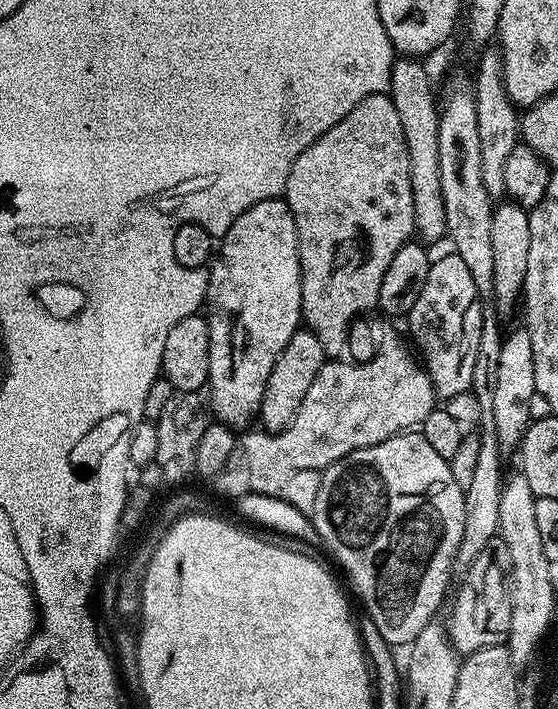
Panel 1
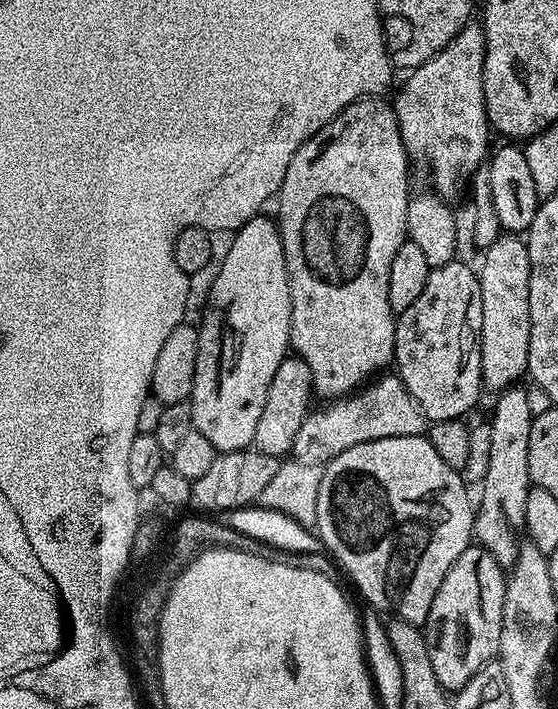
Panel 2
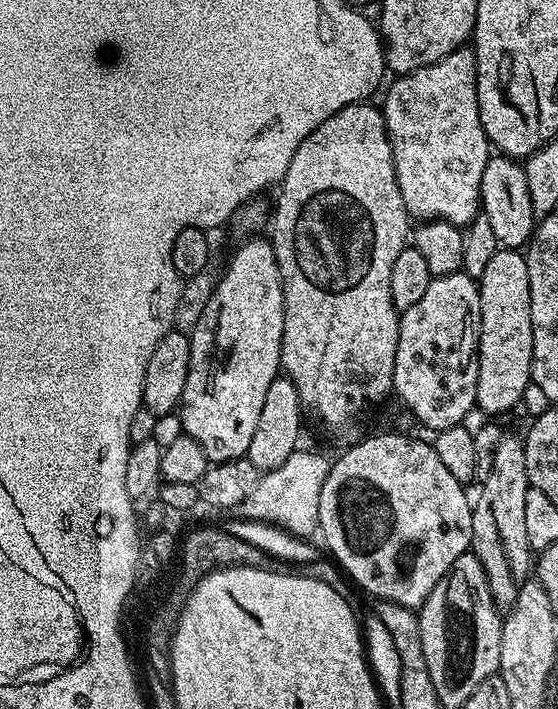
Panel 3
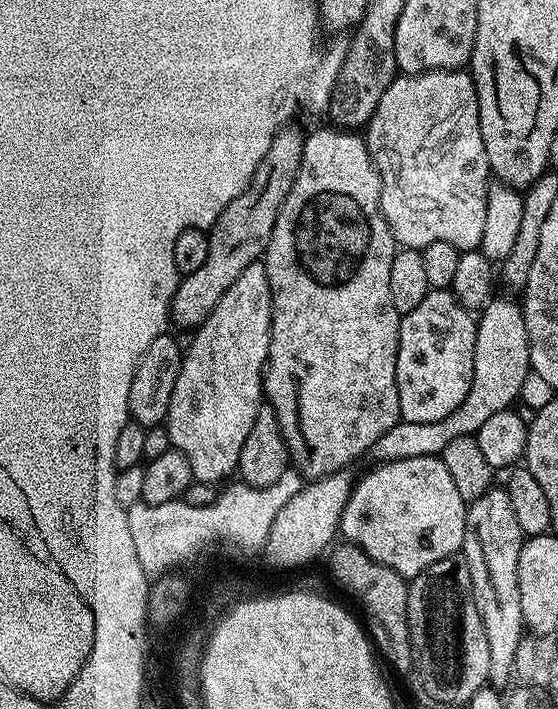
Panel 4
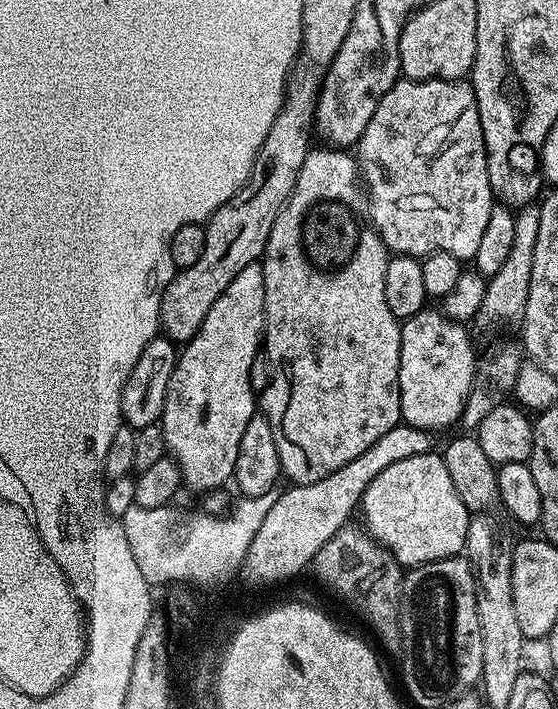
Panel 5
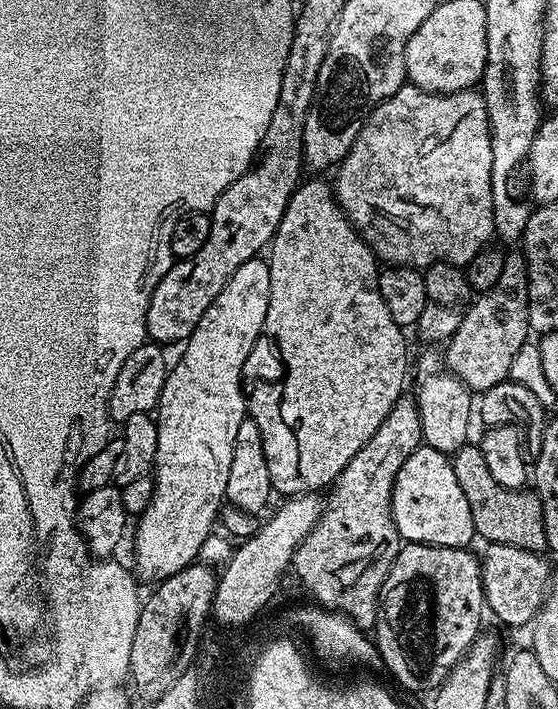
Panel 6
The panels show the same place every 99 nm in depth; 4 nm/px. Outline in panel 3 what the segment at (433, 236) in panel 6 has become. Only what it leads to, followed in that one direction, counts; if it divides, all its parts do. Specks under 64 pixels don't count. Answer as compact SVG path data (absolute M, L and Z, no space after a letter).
M468 46L459 48L430 66L397 75L393 80L396 81L384 96L382 111L404 209L409 217L417 216L420 222L470 225L481 211L482 170L486 170L490 155L488 135L482 130L482 118L478 114L475 51Z

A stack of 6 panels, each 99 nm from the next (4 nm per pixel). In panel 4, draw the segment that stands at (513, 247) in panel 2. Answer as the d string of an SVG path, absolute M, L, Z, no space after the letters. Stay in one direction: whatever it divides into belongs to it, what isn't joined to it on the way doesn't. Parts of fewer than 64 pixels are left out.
M497 295L484 305L478 316L476 326L476 341L474 342L474 370L476 378L470 386L470 394L466 394L466 398L462 402L462 406L446 417L442 422L426 423L422 422L406 422L401 419L399 424L390 426L390 430L386 430L386 434L382 434L382 438L378 438L374 449L375 455L384 457L385 461L401 460L402 458L422 458L423 456L440 456L446 450L446 446L450 446L450 442L454 442L454 438L462 438L463 436L475 436L477 430L480 429L490 418L494 418L499 412L507 412L519 401L522 384L526 382L532 363L530 362L530 342L526 334L526 322L524 321L524 309L519 303L516 304L506 297Z

